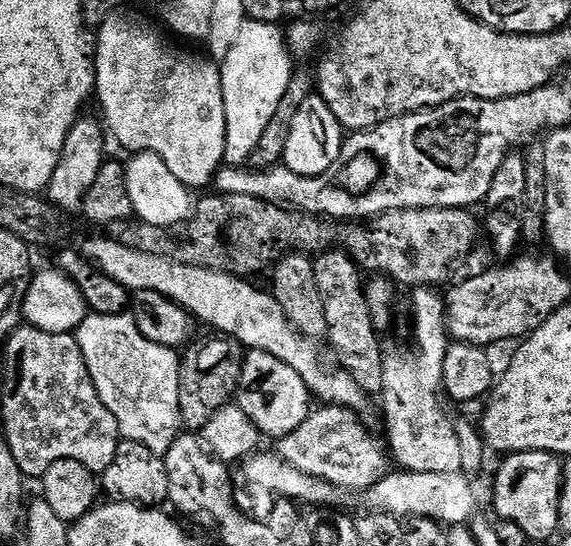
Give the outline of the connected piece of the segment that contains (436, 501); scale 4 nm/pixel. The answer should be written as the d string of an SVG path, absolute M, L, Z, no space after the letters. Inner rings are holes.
M397 470L385 473L384 478L370 489L363 491L362 498L368 501L368 510L380 510L384 514L393 514L399 519L409 517L434 519L443 525L465 525L476 515L478 504L488 498L488 488L480 482L472 482L463 471L458 473L414 473Z

